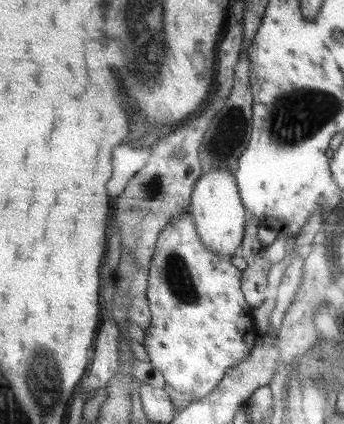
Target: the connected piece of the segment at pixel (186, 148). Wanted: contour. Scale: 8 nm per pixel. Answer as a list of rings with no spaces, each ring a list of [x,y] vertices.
[[[244,21],[232,23],[228,29],[226,39],[222,41],[218,53],[218,73],[216,73],[216,91],[214,99],[206,103],[204,111],[196,113],[194,119],[180,125],[170,133],[166,141],[160,141],[152,147],[152,155],[148,165],[128,183],[124,195],[118,199],[118,221],[120,221],[120,237],[122,237],[122,257],[116,271],[116,303],[114,303],[114,317],[124,335],[138,341],[140,345],[146,343],[146,335],[152,325],[152,309],[148,299],[150,287],[150,267],[152,259],[158,251],[158,239],[164,227],[178,217],[186,215],[192,207],[192,197],[198,179],[202,179],[204,165],[200,163],[200,145],[208,127],[214,123],[214,117],[226,107],[232,97],[236,85],[236,67],[240,63],[240,55],[244,49]]]

